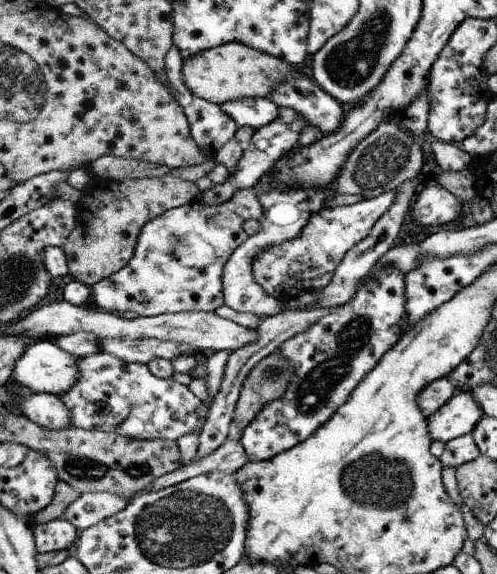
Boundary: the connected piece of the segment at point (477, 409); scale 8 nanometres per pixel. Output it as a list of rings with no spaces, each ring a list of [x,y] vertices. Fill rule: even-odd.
[[[460,389],[447,404],[427,418],[427,430],[433,442],[449,442],[470,433],[481,418],[481,406],[473,400],[473,392]]]

